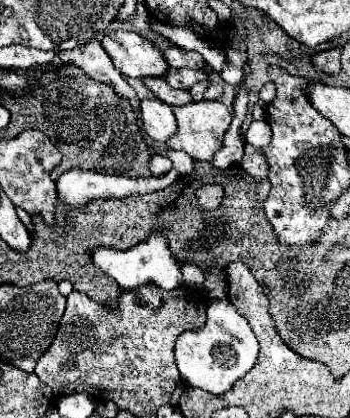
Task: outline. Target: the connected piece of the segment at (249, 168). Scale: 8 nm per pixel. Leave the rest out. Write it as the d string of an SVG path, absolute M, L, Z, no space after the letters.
M246 144L246 148L244 148L244 158L242 158L240 166L256 180L268 178L268 162L266 162L264 154L250 144Z

